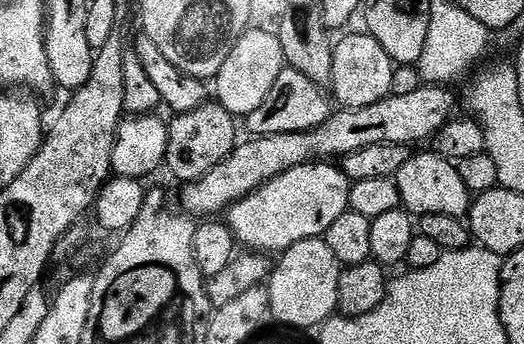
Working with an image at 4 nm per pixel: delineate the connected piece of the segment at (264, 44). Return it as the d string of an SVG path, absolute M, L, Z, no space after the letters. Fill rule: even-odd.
M259 26L248 29L242 38L238 38L238 46L230 50L230 58L222 65L220 73L214 77L215 99L230 115L246 118L266 102L266 98L274 84L278 82L280 71L286 67L283 48L275 31L263 32ZM216 84L216 88L215 88Z

